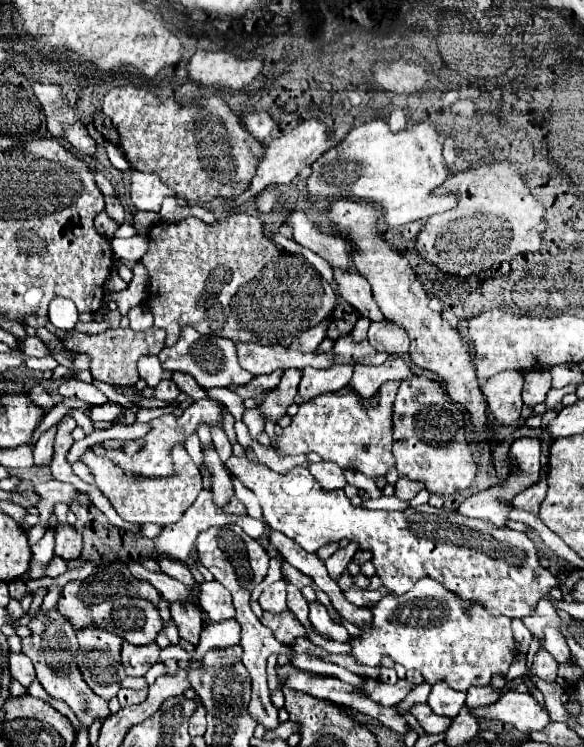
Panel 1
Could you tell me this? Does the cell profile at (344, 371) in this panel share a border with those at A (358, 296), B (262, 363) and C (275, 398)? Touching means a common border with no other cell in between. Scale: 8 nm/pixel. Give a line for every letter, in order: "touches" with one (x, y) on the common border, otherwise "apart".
A: apart
B: touches (317, 367)
C: touches (300, 381)

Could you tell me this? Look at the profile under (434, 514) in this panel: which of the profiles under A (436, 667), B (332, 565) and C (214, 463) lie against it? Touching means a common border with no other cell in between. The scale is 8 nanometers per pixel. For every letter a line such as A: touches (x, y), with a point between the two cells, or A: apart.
A: touches (454, 593)
B: touches (356, 543)
C: touches (227, 470)

